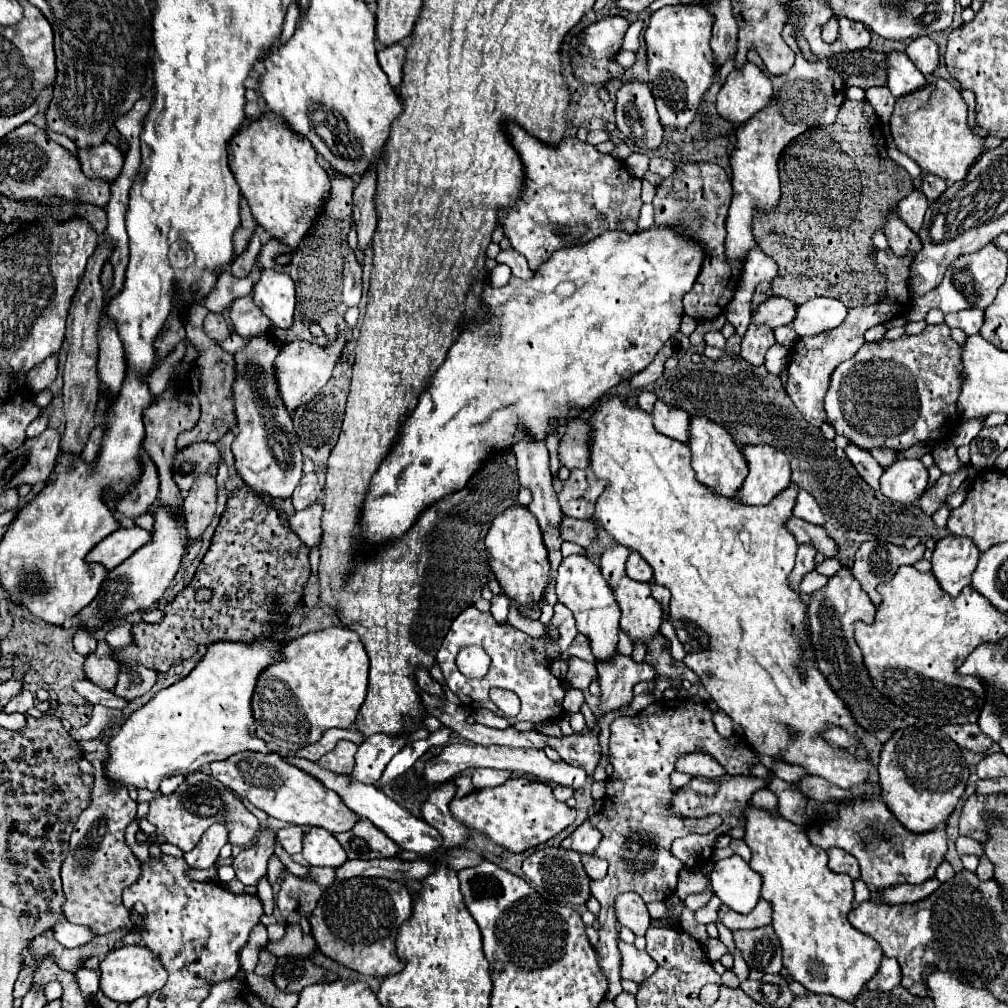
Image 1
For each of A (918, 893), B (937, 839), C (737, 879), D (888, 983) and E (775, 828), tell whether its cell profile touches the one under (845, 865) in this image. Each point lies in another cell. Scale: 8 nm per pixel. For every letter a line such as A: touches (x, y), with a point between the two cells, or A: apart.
A: apart
B: touches (850, 854)
C: apart
D: apart
E: touches (836, 872)

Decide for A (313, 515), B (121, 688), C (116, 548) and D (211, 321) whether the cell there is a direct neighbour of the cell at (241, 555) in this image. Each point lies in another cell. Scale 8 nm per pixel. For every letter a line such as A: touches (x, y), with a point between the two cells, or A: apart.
A: touches (297, 535)
B: touches (140, 664)
C: apart
D: apart

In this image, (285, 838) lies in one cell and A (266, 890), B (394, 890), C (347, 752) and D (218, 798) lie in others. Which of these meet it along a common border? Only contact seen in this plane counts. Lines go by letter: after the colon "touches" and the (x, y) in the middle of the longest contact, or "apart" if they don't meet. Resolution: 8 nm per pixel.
A: apart
B: apart
C: apart
D: apart

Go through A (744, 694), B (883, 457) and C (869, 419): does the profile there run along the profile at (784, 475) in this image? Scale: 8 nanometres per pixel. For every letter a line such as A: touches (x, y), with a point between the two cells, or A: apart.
A: touches (769, 502)
B: apart
C: apart

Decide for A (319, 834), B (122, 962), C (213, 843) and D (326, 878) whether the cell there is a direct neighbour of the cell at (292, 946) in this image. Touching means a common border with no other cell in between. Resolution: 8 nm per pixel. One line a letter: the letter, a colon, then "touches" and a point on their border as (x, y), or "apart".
A: apart
B: apart
C: apart
D: apart

